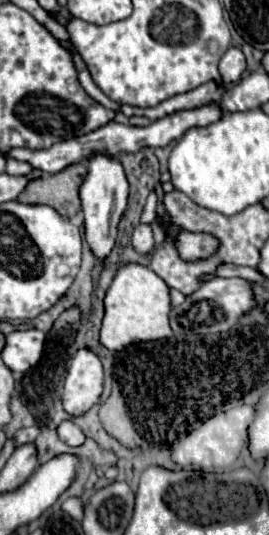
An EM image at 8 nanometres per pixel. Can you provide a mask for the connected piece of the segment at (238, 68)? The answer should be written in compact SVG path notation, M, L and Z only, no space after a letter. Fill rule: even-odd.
M229 48L221 62L219 62L219 72L221 72L221 80L225 86L231 86L235 82L241 80L243 72L245 72L245 56L239 48Z

